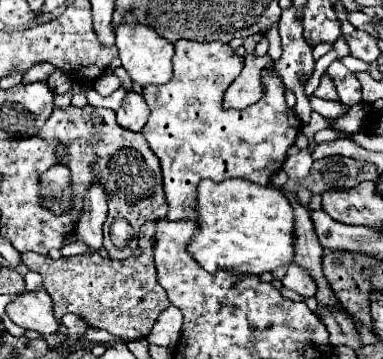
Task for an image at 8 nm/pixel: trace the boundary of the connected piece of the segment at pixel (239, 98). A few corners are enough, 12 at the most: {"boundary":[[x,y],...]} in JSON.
{"boundary":[[264,35],[244,37],[242,73],[226,89],[224,109],[244,109],[262,97],[260,71],[274,64],[256,57]]}

